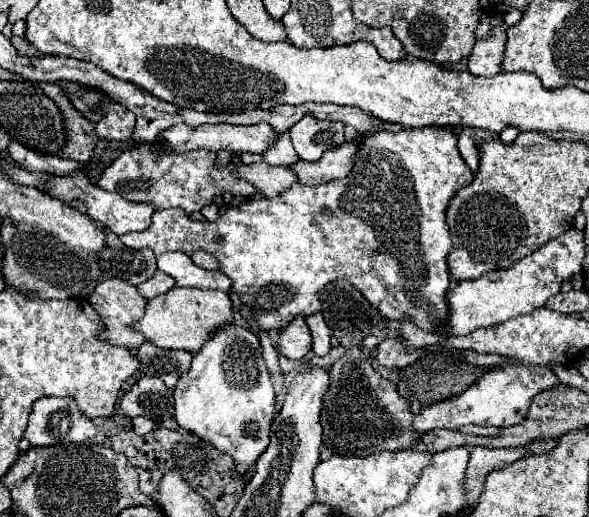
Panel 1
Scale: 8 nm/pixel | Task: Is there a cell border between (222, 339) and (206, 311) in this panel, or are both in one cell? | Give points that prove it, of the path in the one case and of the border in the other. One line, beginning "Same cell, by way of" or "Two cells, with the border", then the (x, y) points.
Two cells, with the border (193, 354), (199, 352), (205, 345), (205, 342), (210, 340), (217, 330), (235, 323)

